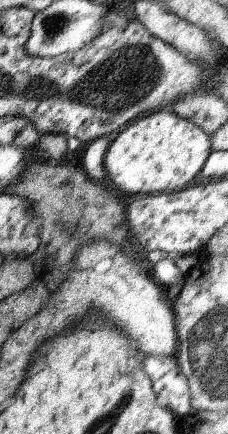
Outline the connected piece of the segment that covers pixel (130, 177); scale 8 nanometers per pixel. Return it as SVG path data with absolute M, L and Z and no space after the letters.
M166 108L139 118L111 141L104 154L104 172L127 194L170 193L185 188L212 153L210 136L194 122Z

